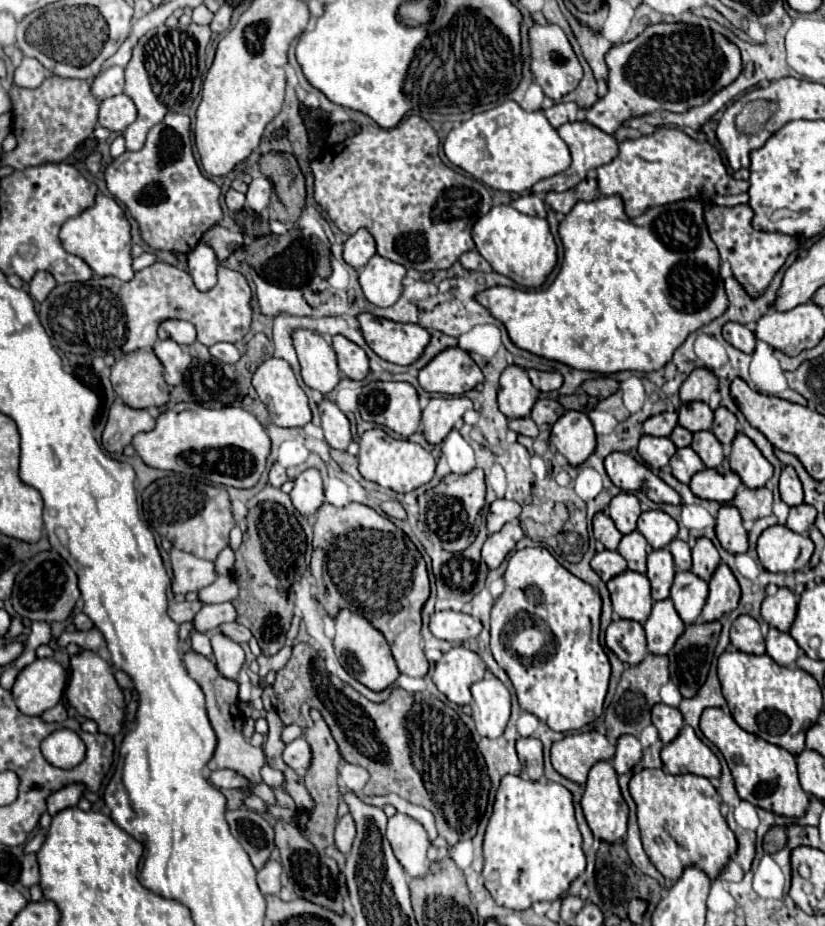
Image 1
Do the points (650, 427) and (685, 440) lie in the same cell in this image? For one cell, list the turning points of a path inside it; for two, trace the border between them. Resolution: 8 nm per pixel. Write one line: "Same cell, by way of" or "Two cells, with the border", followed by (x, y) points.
Two cells, with the border (669, 437), (671, 435), (671, 432), (673, 432), (673, 428), (675, 428), (675, 426), (678, 425)

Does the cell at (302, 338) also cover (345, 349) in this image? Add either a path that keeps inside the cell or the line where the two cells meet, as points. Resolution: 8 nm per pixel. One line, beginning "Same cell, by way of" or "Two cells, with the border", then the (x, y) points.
Two cells, with the border (329, 338), (331, 346), (335, 351), (337, 357), (337, 364), (343, 378)

